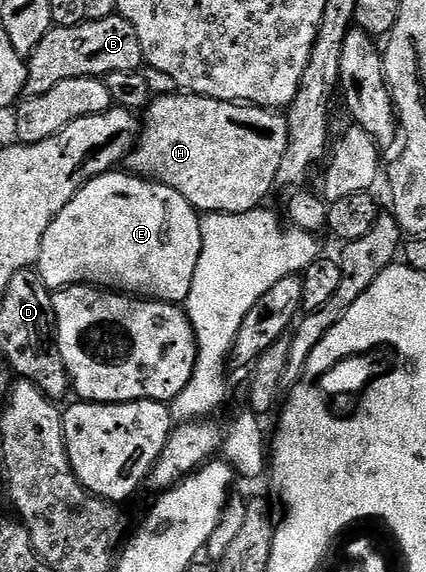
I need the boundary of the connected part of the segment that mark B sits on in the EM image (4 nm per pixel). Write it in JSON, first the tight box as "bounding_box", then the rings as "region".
{"bounding_box":[26,16,144,98],"region":[[[115,16],[88,24],[54,26],[29,54],[28,65],[30,78],[26,82],[26,94],[35,98],[64,80],[102,78],[112,72],[141,71],[144,59],[136,28],[132,28],[127,18]]]}

